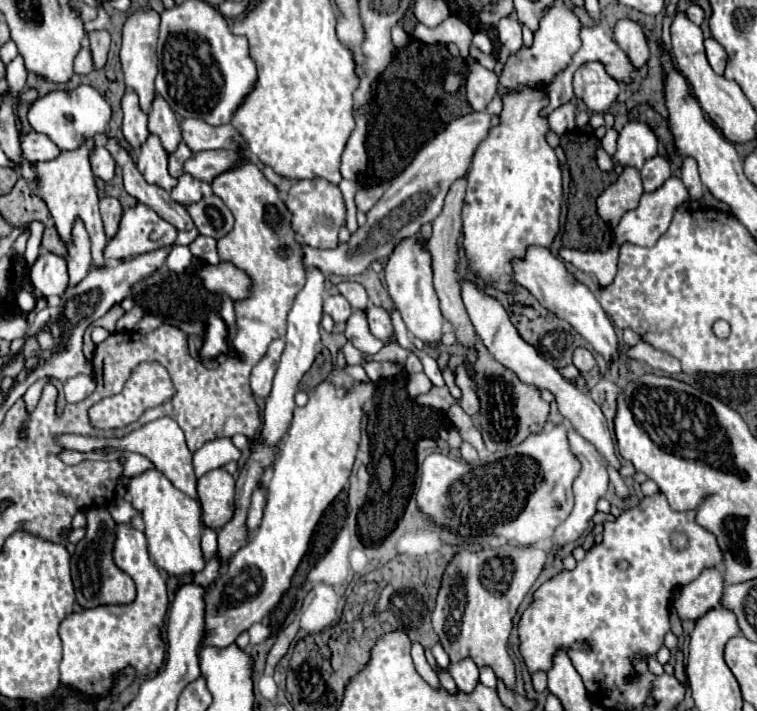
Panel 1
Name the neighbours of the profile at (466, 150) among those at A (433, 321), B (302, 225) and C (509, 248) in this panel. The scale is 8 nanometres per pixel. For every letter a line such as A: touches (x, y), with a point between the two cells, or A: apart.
A: touches (398, 244)
B: touches (322, 248)
C: touches (476, 148)

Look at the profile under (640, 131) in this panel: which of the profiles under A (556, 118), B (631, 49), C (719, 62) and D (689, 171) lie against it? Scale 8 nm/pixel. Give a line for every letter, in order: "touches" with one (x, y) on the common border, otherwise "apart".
A: apart
B: apart
C: apart
D: apart

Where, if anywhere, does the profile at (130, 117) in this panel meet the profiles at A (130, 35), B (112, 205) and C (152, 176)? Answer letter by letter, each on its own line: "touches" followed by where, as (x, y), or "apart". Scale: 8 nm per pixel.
A: touches (138, 101)
B: apart
C: touches (144, 142)

